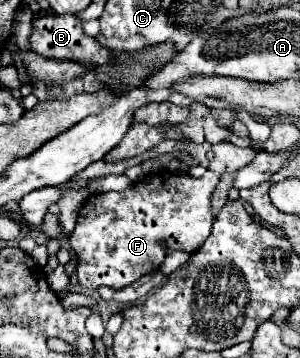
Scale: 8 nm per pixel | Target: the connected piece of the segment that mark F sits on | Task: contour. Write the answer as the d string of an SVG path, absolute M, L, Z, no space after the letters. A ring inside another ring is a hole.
M166 170L160 174L154 174L152 178L144 178L142 182L132 184L124 192L102 192L92 194L84 202L84 206L78 212L78 226L74 228L74 234L70 236L70 248L78 254L78 268L76 276L80 286L88 290L96 290L100 286L110 288L124 288L134 284L140 276L150 274L152 270L158 270L164 262L164 246L176 248L188 254L194 254L204 240L210 236L214 214L212 214L212 194L220 182L220 174L206 170L202 178L192 178L188 174L176 176Z

